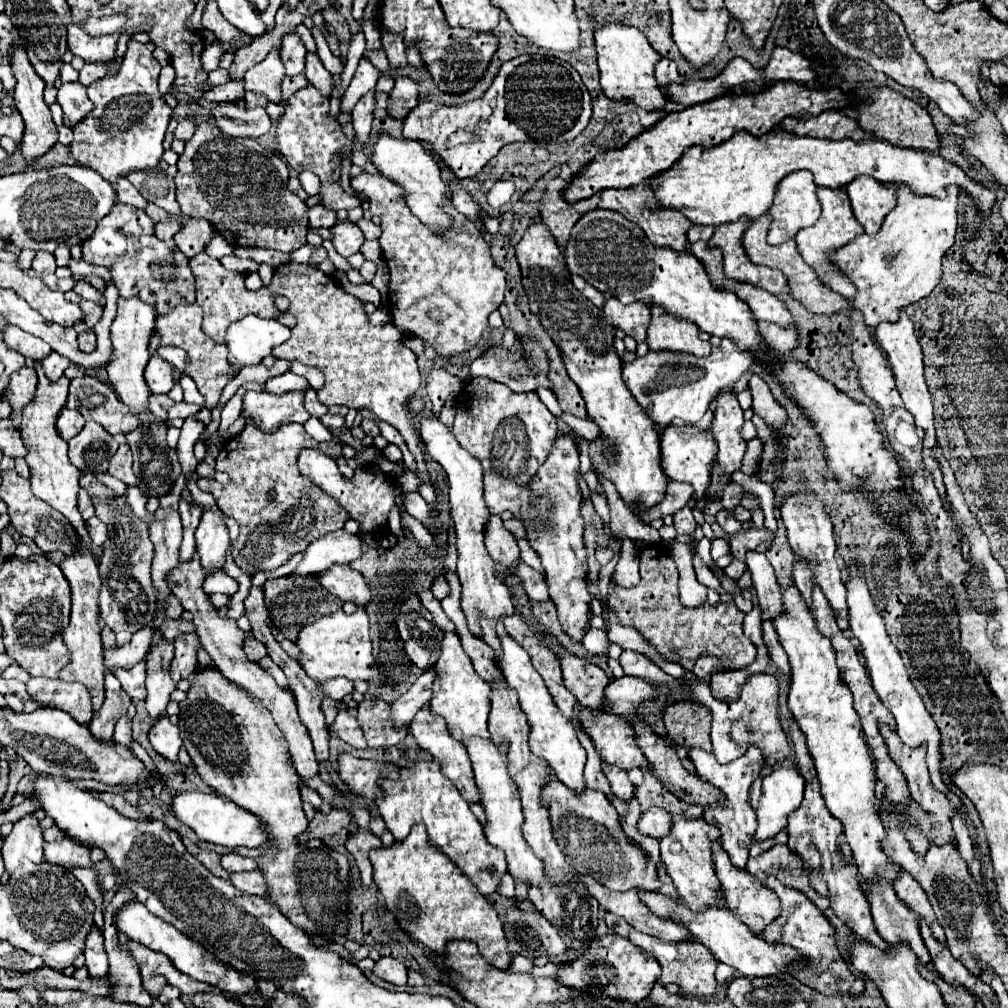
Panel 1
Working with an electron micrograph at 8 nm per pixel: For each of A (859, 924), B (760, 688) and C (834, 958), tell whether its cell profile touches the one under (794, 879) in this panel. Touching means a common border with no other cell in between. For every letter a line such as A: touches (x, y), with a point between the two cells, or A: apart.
A: touches (808, 878)
B: apart
C: touches (796, 891)

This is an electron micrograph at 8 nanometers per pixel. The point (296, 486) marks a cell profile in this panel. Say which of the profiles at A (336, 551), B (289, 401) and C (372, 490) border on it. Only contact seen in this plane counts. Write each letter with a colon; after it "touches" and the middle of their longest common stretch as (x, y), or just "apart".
A: touches (322, 536)
B: touches (276, 429)
C: touches (316, 483)

